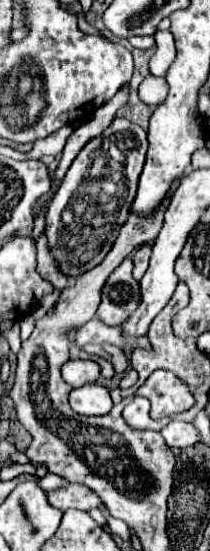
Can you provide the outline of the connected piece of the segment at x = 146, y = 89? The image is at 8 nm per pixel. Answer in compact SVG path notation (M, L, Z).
M145 77L143 83L139 85L139 99L147 105L159 105L167 97L167 81L159 77Z

